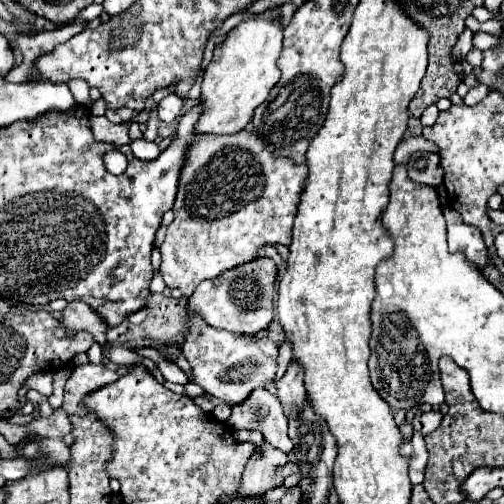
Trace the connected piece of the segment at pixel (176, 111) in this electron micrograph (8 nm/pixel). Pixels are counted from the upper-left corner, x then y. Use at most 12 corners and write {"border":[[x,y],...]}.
{"border":[[165,97],[159,103],[159,119],[165,123],[181,115],[183,99]]}

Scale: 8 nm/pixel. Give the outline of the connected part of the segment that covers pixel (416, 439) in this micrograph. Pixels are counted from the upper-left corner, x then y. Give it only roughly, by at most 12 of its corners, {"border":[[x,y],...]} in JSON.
{"border":[[413,435],[409,477],[417,485],[423,481],[427,449],[423,437]]}

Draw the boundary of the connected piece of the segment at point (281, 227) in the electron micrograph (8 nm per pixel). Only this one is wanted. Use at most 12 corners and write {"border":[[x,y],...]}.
{"border":[[189,145],[161,275],[185,297],[291,245],[307,165]]}

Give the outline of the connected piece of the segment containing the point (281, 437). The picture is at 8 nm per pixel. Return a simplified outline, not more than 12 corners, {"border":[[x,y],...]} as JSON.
{"border":[[255,389],[227,419],[233,429],[261,431],[288,454],[293,441],[281,403]]}

